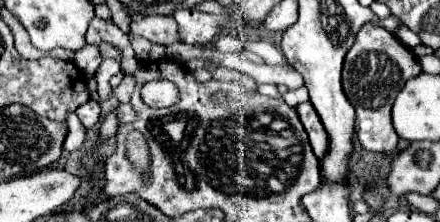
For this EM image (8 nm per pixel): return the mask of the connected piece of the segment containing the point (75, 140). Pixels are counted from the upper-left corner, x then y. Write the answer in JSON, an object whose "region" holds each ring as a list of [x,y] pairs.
{"region":[[[75,112],[67,115],[68,134],[65,138],[63,149],[72,152],[79,150],[85,140],[86,129],[81,124]]]}

